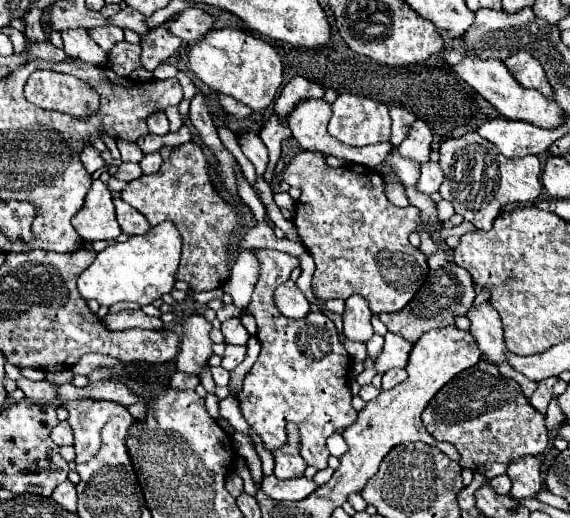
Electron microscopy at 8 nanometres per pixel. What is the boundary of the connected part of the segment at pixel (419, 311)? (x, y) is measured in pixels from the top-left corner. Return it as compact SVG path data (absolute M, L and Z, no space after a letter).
M437 249L437 253L431 255L427 263L429 263L429 277L423 289L415 295L415 299L399 313L391 313L391 315L383 313L379 317L385 323L389 333L401 335L411 343L417 343L419 337L427 333L429 329L441 329L447 325L455 325L455 317L465 315L469 305L473 305L473 299L475 299L475 287L473 287L471 275L463 267L449 263L443 249Z

